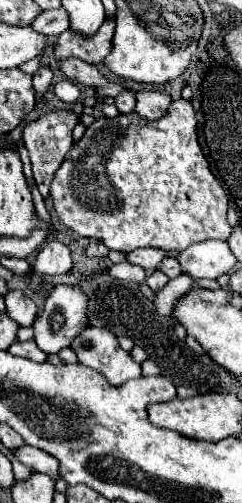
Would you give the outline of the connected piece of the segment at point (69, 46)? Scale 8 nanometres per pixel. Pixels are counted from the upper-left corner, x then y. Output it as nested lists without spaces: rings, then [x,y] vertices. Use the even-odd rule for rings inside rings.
[[[109,17],[103,21],[103,25],[97,29],[95,35],[83,37],[71,29],[63,31],[55,43],[53,55],[55,59],[63,57],[79,57],[87,63],[101,63],[107,51],[111,51],[111,35],[113,35],[115,21]]]

